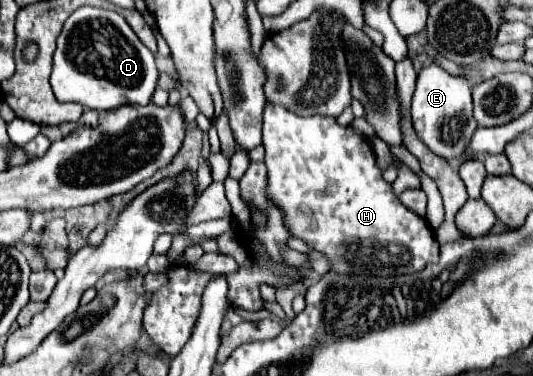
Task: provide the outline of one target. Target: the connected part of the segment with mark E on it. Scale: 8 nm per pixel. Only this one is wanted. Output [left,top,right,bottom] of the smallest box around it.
[412,64,478,160]

